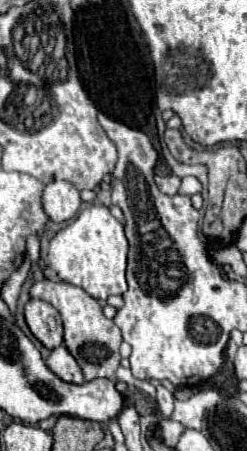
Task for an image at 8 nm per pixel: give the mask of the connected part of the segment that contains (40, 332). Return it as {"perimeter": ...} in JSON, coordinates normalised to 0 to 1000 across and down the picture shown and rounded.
{"perimeter":[[[121,663],[97,681],[97,698],[105,698],[105,716],[130,734],[130,743],[194,774],[219,774],[235,765],[251,765],[251,707],[243,694],[186,667],[170,663]]]}

